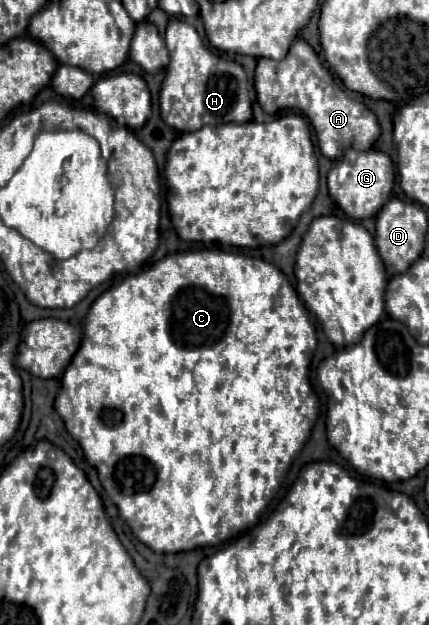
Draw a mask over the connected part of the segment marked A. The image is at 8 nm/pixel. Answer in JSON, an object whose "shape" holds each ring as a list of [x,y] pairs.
{"shape":[[[294,40],[284,60],[259,58],[254,75],[257,100],[266,114],[278,115],[282,109],[300,110],[308,116],[316,130],[320,152],[326,158],[338,160],[342,152],[352,146],[356,150],[370,150],[380,136],[378,120],[362,102],[352,100],[336,82],[328,68],[322,66],[318,54],[304,40]]]}

